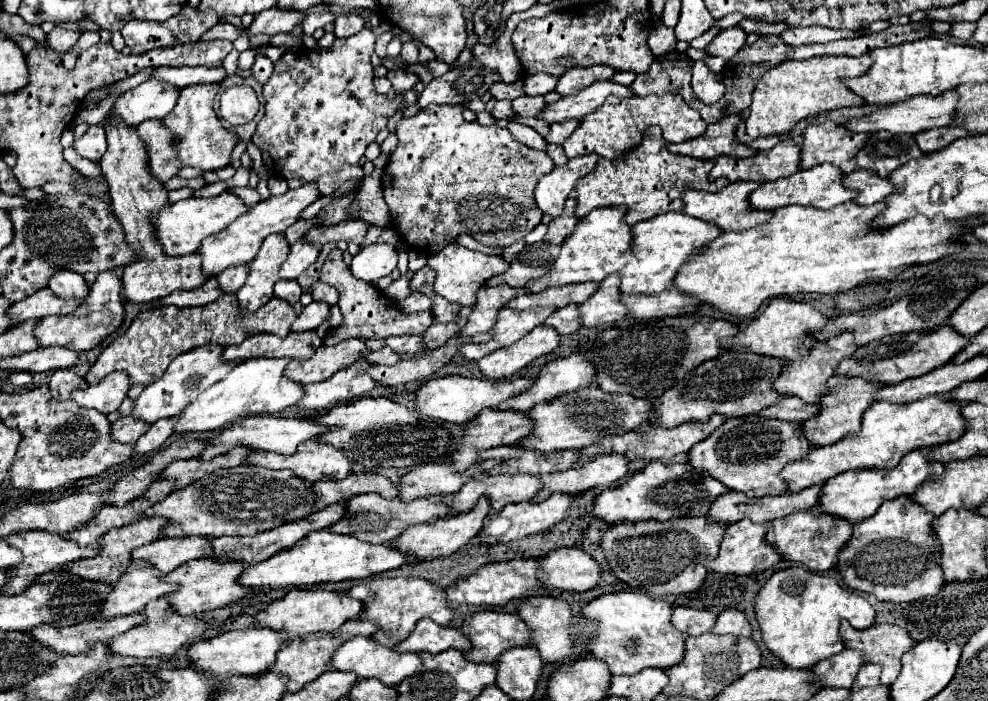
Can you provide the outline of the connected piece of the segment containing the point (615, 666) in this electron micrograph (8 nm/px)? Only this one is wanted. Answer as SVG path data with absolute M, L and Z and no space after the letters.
M637 592L601 594L585 608L581 616L597 622L597 632L587 640L587 650L603 660L611 674L637 674L643 668L671 668L681 662L685 652L685 636L671 624L671 604L653 600Z

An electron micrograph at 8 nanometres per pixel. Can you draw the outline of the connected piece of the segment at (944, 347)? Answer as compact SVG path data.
M941 326L933 332L923 332L923 334L909 332L909 334L899 334L899 336L885 336L881 340L875 340L875 342L869 342L869 344L857 348L857 352L853 352L853 356L847 356L845 360L841 360L835 374L861 376L865 380L877 380L879 384L887 384L887 386L899 384L901 380L917 378L935 368L941 368L967 344L969 344L969 338L961 336L959 332L955 332L949 326Z

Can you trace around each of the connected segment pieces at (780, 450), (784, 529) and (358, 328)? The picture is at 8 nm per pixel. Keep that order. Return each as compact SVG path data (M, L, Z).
M759 414L745 418L727 418L721 428L709 434L701 444L689 450L689 464L697 470L709 472L715 480L733 492L743 492L749 498L779 496L787 492L787 482L779 472L789 460L797 460L811 450L801 426L795 422L767 420Z
M795 512L771 522L767 542L775 546L785 560L803 564L813 572L827 572L835 568L839 550L851 538L851 528L853 526L847 520L839 520L837 516L815 516L813 512Z
M333 250L329 254L329 258L325 260L325 264L321 268L321 280L339 290L339 308L341 308L341 314L343 314L343 324L339 328L333 328L325 336L325 346L335 346L335 344L339 344L347 338L369 340L369 338L389 338L389 336L401 336L401 334L421 334L431 324L431 314L429 312L405 314L383 292L379 294L377 290L373 290L371 284L367 284L363 280L357 280L349 272L349 266L343 262L341 250Z

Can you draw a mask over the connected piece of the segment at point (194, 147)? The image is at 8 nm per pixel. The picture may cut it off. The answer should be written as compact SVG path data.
M195 84L187 86L181 90L179 102L173 108L171 114L163 118L163 124L173 130L173 134L179 140L179 158L185 166L199 168L199 170L219 170L225 168L231 160L231 152L239 142L239 136L235 132L229 132L223 128L219 122L215 110L213 110L213 100L215 94L219 92L219 84Z

